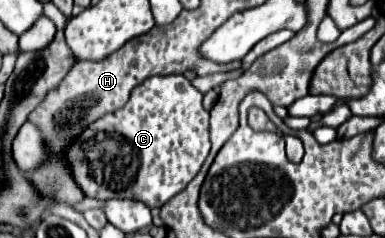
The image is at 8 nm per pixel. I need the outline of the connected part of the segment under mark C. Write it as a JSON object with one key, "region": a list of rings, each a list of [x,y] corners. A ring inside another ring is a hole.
{"region":[[[162,75],[148,77],[144,83],[134,87],[130,101],[122,109],[106,113],[84,127],[62,157],[74,183],[84,191],[84,195],[102,201],[112,197],[138,199],[148,207],[162,207],[174,195],[184,191],[186,185],[198,175],[208,151],[208,111],[202,107],[202,93],[196,91],[184,75]]]}

